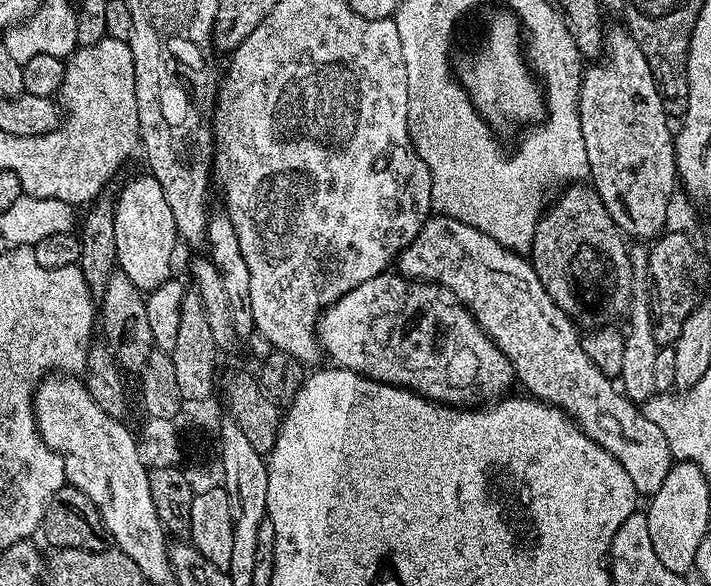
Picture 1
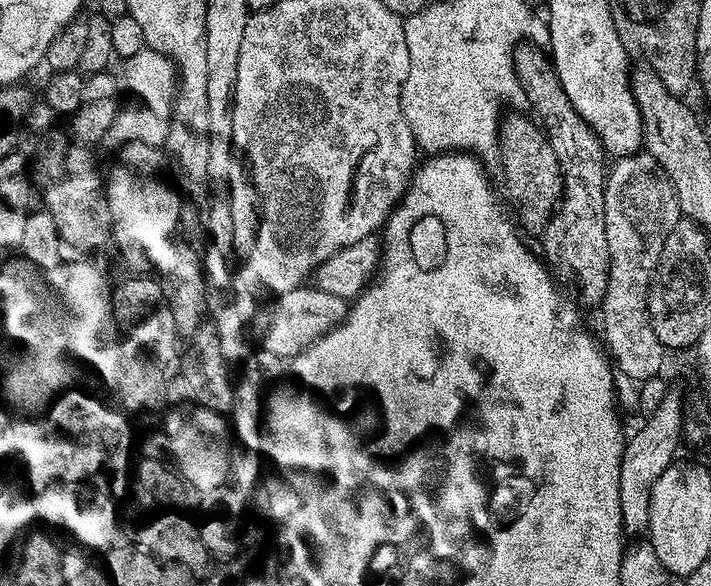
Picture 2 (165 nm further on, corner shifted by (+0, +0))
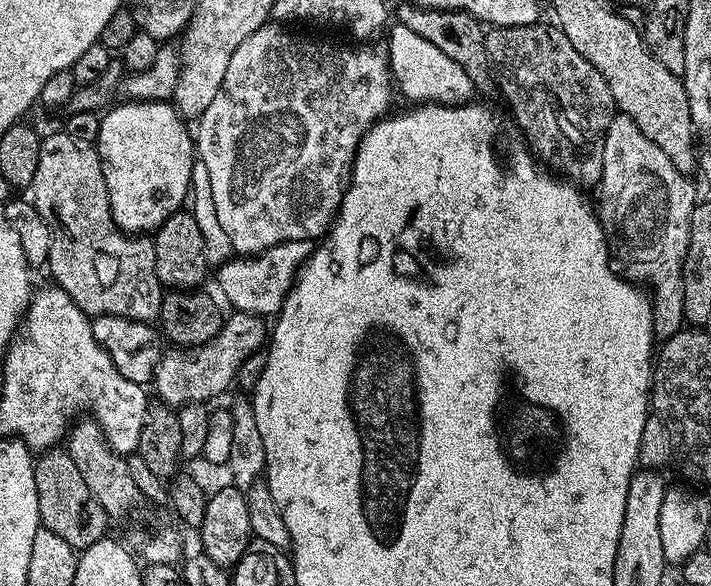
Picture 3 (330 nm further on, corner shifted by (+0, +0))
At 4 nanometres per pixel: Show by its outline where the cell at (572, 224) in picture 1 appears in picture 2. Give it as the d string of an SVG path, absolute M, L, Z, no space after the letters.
M512 110L509 112L512 112L507 115L505 115L503 117L503 119L501 119L500 121L500 147L498 149L498 162L499 164L501 163L504 166L504 184L506 187L508 187L508 196L510 199L512 199L512 204L514 207L516 207L516 212L515 215L518 217L519 220L519 216L520 215L520 220L519 223L522 225L523 228L523 224L524 223L524 228L523 231L525 233L528 232L536 232L536 234L540 234L543 233L544 228L548 225L548 220L552 217L553 212L556 211L562 197L564 194L564 171L562 171L562 169L560 168L560 162L558 160L558 154L554 154L554 146L550 146L550 142L548 141L548 134L547 132L544 131L543 127L541 127L541 125L539 123L537 123L537 121L535 119L533 119L533 117L531 115L528 116L523 116L522 113L520 112L516 112L516 111L520 111L520 110Z

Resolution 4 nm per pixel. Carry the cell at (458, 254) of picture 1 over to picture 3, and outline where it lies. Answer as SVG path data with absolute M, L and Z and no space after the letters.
M291 240L278 246L270 246L265 252L255 256L225 261L215 273L216 280L220 283L219 295L224 295L233 304L231 307L235 311L249 312L265 318L275 317L291 292L300 267L312 255L313 247L311 240Z

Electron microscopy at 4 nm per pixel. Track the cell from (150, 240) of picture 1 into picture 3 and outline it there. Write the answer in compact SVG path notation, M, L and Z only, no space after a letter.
M137 100L135 102L120 102L115 106L109 107L107 111L99 117L100 129L95 140L94 147L100 153L100 161L102 162L102 170L106 178L106 190L110 194L110 214L114 218L116 225L126 234L152 234L157 228L162 226L162 222L166 222L166 218L170 218L170 214L181 211L185 207L186 201L189 199L189 188L191 186L191 172L194 165L194 136L187 128L185 117L176 111L171 103L163 100Z

